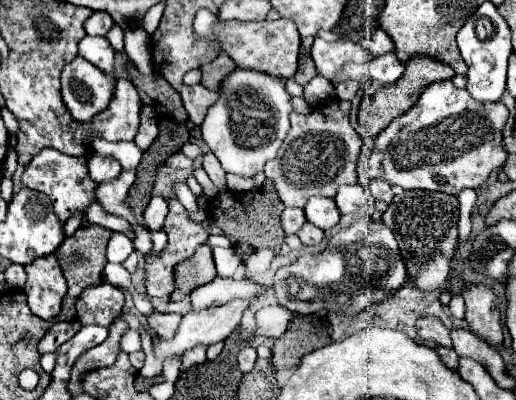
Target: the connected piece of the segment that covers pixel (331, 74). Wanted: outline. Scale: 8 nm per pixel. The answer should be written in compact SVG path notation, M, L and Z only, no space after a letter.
M321 30L312 44L312 60L318 74L328 80L334 80L346 62L366 62L368 52L356 44L342 39L332 31Z

